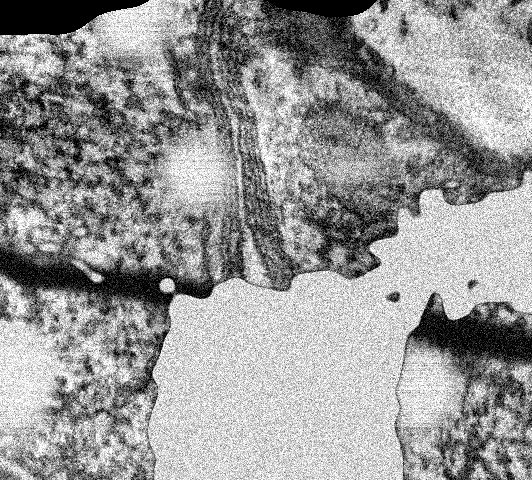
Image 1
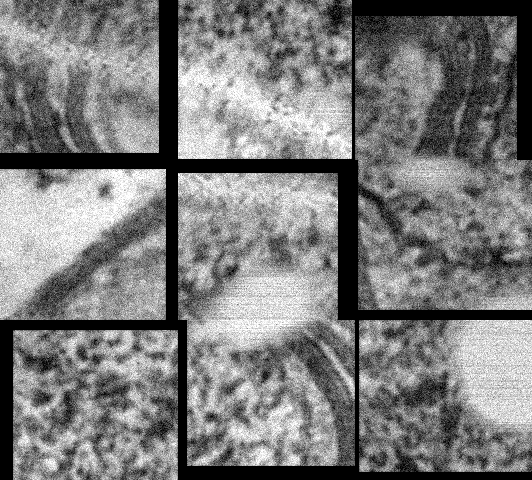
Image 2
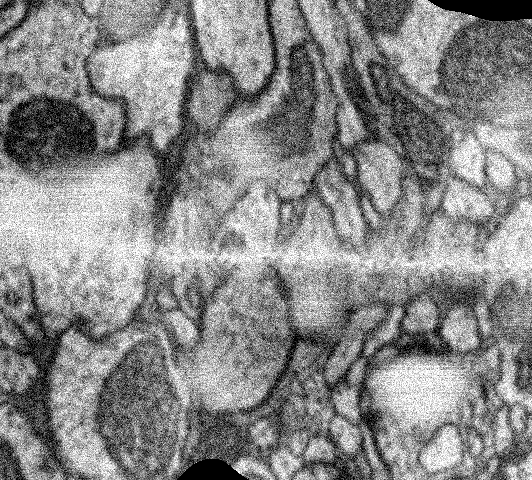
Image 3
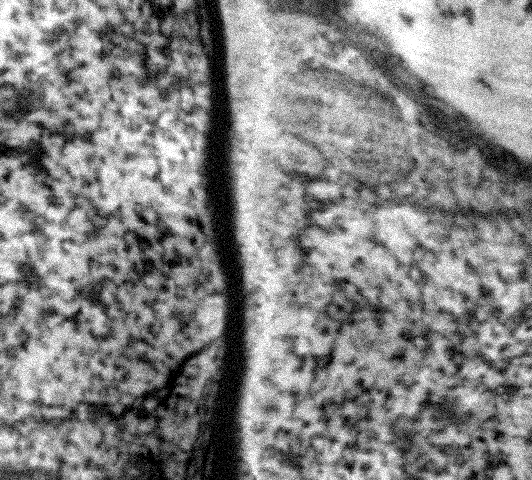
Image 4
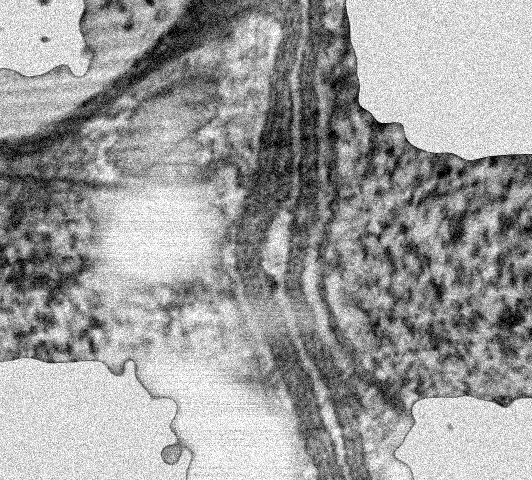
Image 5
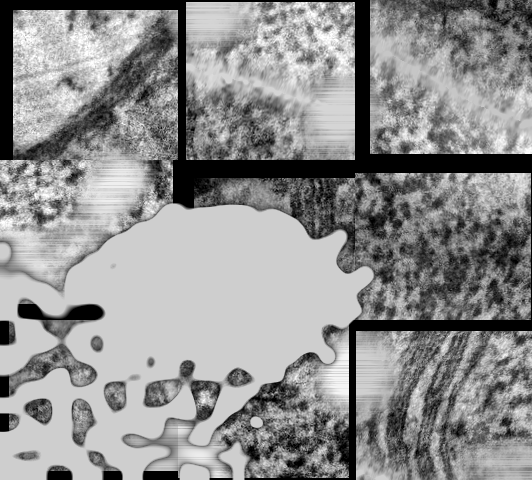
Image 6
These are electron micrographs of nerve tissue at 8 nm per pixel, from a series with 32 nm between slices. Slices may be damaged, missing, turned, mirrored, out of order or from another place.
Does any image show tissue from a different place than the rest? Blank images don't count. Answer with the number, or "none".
3

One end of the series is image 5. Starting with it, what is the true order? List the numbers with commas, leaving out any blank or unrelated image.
5, 1, 2, 4, 6

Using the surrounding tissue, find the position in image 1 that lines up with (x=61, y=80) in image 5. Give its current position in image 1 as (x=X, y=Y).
(x=468, y=81)

